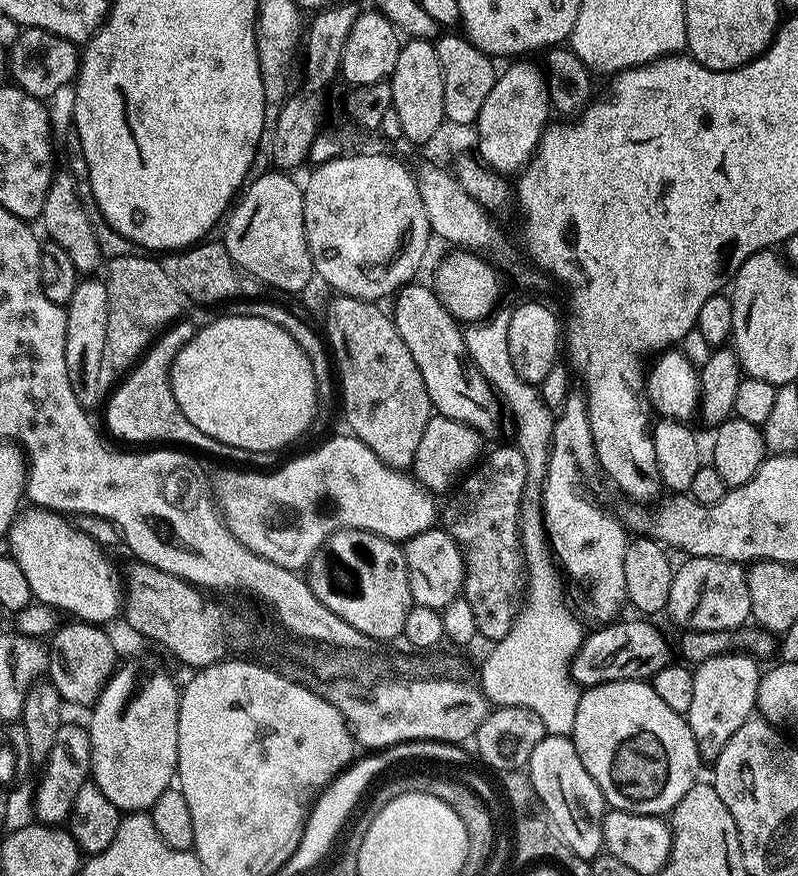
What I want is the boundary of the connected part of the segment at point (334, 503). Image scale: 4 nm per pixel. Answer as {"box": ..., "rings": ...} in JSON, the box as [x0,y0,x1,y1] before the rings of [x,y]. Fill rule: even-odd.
{"box":[214,434,438,570],"rings":[[[343,434],[344,436],[332,436],[325,442],[321,448],[316,448],[313,452],[308,452],[305,456],[296,456],[293,460],[288,460],[281,466],[277,472],[224,472],[214,484],[214,491],[218,497],[221,513],[224,521],[228,524],[228,528],[238,538],[238,542],[242,542],[242,546],[246,546],[250,550],[254,550],[254,554],[258,554],[262,558],[266,558],[270,562],[274,562],[283,568],[295,568],[297,570],[307,569],[308,563],[312,561],[312,556],[317,552],[328,539],[336,532],[341,532],[347,528],[354,530],[362,530],[363,532],[373,532],[387,540],[403,542],[409,540],[414,534],[418,534],[422,530],[433,527],[438,520],[438,504],[434,499],[433,493],[420,484],[420,481],[412,474],[399,468],[393,468],[391,464],[384,464],[382,458],[378,458],[378,454],[374,454],[374,450],[370,450],[370,446],[366,446],[366,442],[362,442],[357,436],[351,434]]]}

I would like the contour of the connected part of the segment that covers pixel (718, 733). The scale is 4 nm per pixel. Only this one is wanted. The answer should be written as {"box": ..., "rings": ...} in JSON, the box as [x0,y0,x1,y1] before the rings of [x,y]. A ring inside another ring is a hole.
{"box":[686,650,762,761],"rings":[[[739,650],[723,652],[709,660],[695,665],[694,698],[690,702],[690,710],[686,719],[690,726],[690,734],[694,734],[694,742],[700,751],[701,761],[715,761],[717,754],[730,742],[734,730],[742,726],[757,711],[758,686],[762,675],[757,657],[747,655]]]}

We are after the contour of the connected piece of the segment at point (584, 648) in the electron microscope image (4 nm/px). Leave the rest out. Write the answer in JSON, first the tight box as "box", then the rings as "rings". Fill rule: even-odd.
{"box":[570,618,670,689],"rings":[[[636,618],[640,620],[617,619],[615,622],[605,623],[597,632],[589,631],[585,635],[584,641],[580,644],[580,649],[572,655],[570,661],[570,675],[575,684],[579,684],[581,689],[593,688],[606,682],[615,680],[639,680],[650,678],[658,670],[662,670],[670,662],[668,656],[668,640],[652,625],[653,621],[648,618]]]}

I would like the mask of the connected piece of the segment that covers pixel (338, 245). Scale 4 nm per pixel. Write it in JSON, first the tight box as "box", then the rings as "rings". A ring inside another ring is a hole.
{"box":[303,152,430,301],"rings":[[[364,152],[361,156],[348,156],[341,154],[323,164],[317,164],[312,168],[308,181],[303,181],[304,189],[304,221],[306,222],[306,242],[310,250],[312,266],[317,277],[320,276],[333,288],[333,293],[342,296],[353,296],[359,300],[383,301],[383,296],[391,297],[400,291],[406,284],[413,283],[417,279],[416,271],[421,265],[422,254],[425,253],[426,244],[430,237],[428,227],[428,215],[426,206],[422,202],[422,194],[416,181],[416,172],[408,169],[396,156],[383,156],[380,152]]]}

